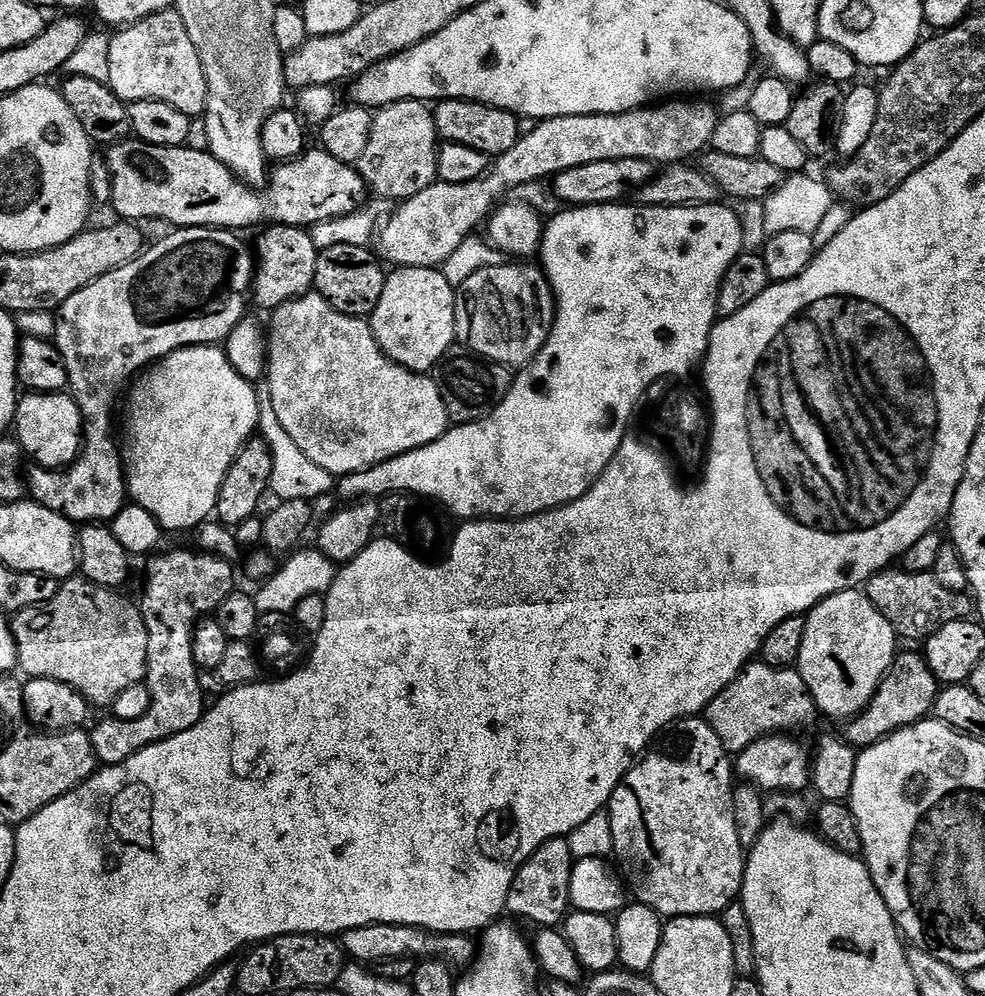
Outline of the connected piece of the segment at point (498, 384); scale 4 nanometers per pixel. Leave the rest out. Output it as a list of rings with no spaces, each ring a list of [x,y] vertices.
[[[453,346],[442,354],[436,363],[434,379],[446,402],[449,421],[456,424],[473,424],[488,416],[506,398],[514,379],[514,372],[507,364],[499,364],[474,350],[463,346]]]

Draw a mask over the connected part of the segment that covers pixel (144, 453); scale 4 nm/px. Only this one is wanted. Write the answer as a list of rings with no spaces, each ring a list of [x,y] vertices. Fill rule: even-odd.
[[[193,346],[180,348],[176,352],[171,352],[164,359],[155,361],[131,385],[130,391],[126,396],[126,404],[127,400],[128,413],[124,416],[124,428],[122,424],[122,455],[124,457],[124,474],[128,482],[127,495],[130,497],[133,505],[144,507],[145,510],[149,511],[165,533],[188,531],[188,533],[191,533],[215,513],[216,503],[218,502],[218,490],[222,490],[222,482],[226,478],[234,458],[243,450],[245,444],[253,439],[254,433],[257,431],[260,415],[258,414],[258,398],[256,397],[254,384],[235,372],[234,366],[228,361],[223,347]]]

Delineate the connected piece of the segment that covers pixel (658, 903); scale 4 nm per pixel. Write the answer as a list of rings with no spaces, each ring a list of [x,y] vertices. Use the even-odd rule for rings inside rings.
[[[707,719],[700,724],[688,724],[688,732],[692,732],[692,752],[688,752],[688,760],[648,760],[646,764],[640,764],[638,762],[633,763],[631,770],[624,776],[624,780],[616,787],[614,794],[609,798],[606,805],[606,813],[610,822],[610,829],[613,830],[613,848],[614,860],[616,858],[619,871],[622,873],[623,879],[626,881],[627,887],[630,889],[631,895],[635,897],[637,901],[646,906],[650,906],[656,912],[659,912],[661,917],[675,918],[678,916],[711,916],[715,917],[717,914],[724,911],[726,906],[730,906],[739,897],[740,889],[744,887],[744,866],[746,863],[746,849],[738,842],[738,826],[734,826],[734,802],[732,801],[732,789],[734,787],[734,760],[729,752],[722,746],[722,742],[718,739],[718,734],[714,734],[714,730],[708,725]]]

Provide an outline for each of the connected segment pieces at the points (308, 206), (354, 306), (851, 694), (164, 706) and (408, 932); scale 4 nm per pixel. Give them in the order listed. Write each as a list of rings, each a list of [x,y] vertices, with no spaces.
[[[137,139],[121,142],[107,149],[112,183],[110,208],[124,222],[169,220],[176,228],[241,230],[265,216],[272,224],[311,229],[315,224],[357,211],[366,197],[364,180],[353,165],[338,162],[323,150],[315,151],[305,151],[297,160],[277,163],[267,177],[264,196],[259,196],[255,187],[237,178],[209,151],[154,146]]]
[[[338,245],[320,250],[318,270],[314,270],[315,291],[326,298],[326,302],[330,302],[334,310],[361,318],[371,317],[372,311],[378,306],[385,279],[386,268],[378,259],[377,253],[371,247],[362,245]]]
[[[863,591],[836,592],[820,604],[815,604],[806,616],[806,634],[802,634],[802,650],[798,661],[800,677],[806,682],[817,709],[836,720],[847,722],[859,716],[866,705],[876,696],[882,678],[898,654],[898,637],[894,626],[878,614],[874,602]]]
[[[176,548],[173,552],[157,551],[148,561],[148,577],[144,580],[144,597],[138,600],[140,613],[144,616],[146,630],[148,631],[148,674],[146,683],[150,690],[150,710],[142,714],[142,718],[133,720],[117,720],[107,718],[96,729],[91,729],[92,745],[97,761],[101,765],[121,764],[126,762],[138,750],[146,750],[146,746],[154,746],[166,738],[174,738],[174,734],[182,734],[182,730],[190,730],[190,726],[204,717],[206,711],[206,693],[200,685],[200,669],[194,662],[194,642],[192,629],[196,621],[215,613],[224,601],[237,587],[236,576],[227,559],[210,552],[193,550],[187,552],[184,548]]]
[[[371,924],[343,933],[342,943],[345,957],[349,961],[375,966],[383,960],[393,960],[403,956],[413,958],[439,958],[460,970],[467,969],[478,955],[477,945],[472,945],[473,937],[468,934],[429,934],[423,928],[411,928],[405,924]]]

